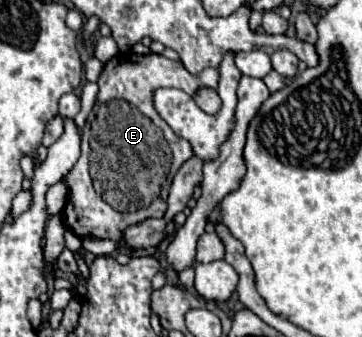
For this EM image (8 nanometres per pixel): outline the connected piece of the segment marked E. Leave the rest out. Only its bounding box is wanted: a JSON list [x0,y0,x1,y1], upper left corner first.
[62,53,218,241]

